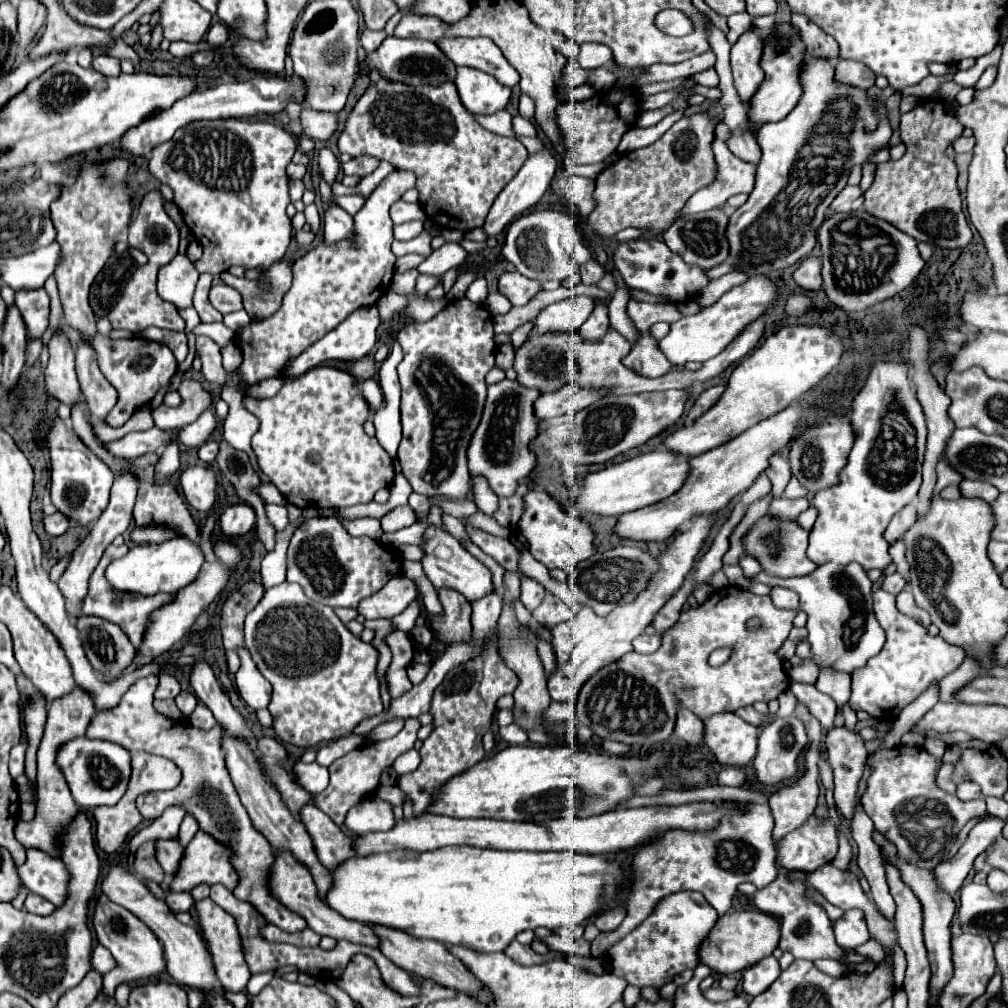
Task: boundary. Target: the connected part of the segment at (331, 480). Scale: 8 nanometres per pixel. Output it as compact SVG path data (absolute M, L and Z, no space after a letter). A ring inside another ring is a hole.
M319 365L285 383L271 399L243 397L243 407L261 421L251 441L261 473L267 475L283 493L283 497L299 509L301 503L311 509L339 509L357 503L369 503L379 489L393 483L395 469L391 457L377 439L365 435L363 431L363 421L369 417L369 409L361 397L359 383L349 373Z

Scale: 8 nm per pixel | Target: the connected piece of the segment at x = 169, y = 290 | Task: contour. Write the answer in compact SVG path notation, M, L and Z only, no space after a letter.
M179 253L171 263L161 267L157 291L161 299L173 303L175 307L189 307L197 279L199 273L193 263L183 253Z

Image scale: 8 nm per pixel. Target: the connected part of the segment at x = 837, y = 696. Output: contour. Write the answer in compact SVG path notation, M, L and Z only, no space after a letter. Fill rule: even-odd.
M819 667L819 679L815 687L823 693L827 693L837 705L837 709L848 702L851 696L851 675L835 671L831 673L831 667Z

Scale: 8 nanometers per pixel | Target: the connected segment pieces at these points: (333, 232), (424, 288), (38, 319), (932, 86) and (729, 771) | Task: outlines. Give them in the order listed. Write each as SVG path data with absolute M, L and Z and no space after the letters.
M329 203L323 211L323 241L341 241L353 233L353 217L345 213L337 203Z
M419 275L417 277L417 293L427 293L433 285L437 285L441 279L439 277L431 277L431 275Z
M45 289L21 291L15 295L15 305L27 327L27 341L39 339L49 323L49 295Z
M930 74L925 79L923 79L919 84L912 87L907 87L901 90L900 92L904 96L912 95L917 98L930 97L939 90L941 83L952 80L953 74L947 74L940 77L933 76Z
M725 767L725 769L719 773L719 785L741 787L743 781L745 781L743 769L737 769L737 767Z

